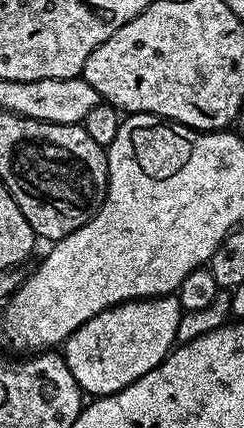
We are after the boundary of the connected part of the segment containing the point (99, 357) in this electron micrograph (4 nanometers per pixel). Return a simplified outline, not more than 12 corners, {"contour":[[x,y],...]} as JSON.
{"contour":[[176,294],[131,299],[68,335],[89,397],[164,363],[183,314]]}

